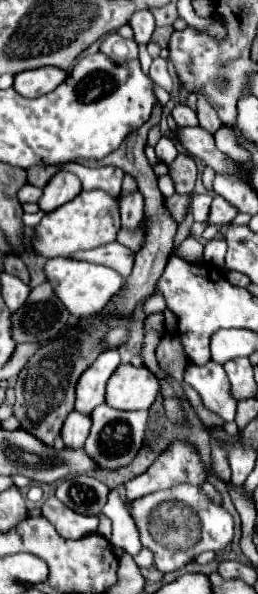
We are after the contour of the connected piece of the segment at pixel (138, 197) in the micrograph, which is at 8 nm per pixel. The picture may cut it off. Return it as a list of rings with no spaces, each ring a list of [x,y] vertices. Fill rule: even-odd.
[[[134,192],[130,196],[122,196],[120,198],[120,222],[122,222],[122,228],[136,230],[136,228],[140,228],[142,220],[144,220],[142,194]]]

